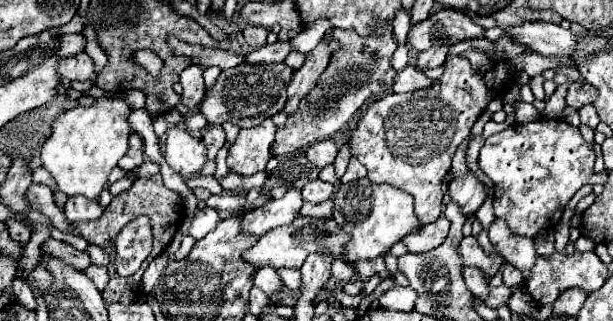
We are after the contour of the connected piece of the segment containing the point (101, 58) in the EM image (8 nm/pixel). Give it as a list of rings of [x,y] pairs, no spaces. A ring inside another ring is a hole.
[[[88,25],[85,28],[83,35],[87,39],[85,52],[93,59],[95,64],[95,74],[98,75],[107,64],[107,56],[100,45],[98,45],[94,27]]]

